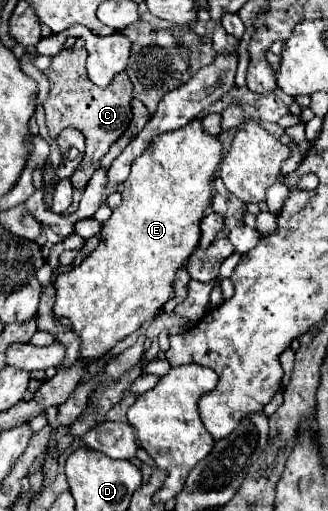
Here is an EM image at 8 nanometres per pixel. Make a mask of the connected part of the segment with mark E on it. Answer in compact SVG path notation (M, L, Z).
M192 120L184 128L156 136L146 152L134 160L130 176L124 182L122 204L112 212L108 222L102 224L98 248L88 258L84 258L78 268L66 270L54 280L54 318L66 318L70 322L70 330L78 334L80 358L84 364L102 360L116 346L116 342L140 330L146 320L154 320L164 304L174 298L174 274L180 266L186 264L188 256L198 246L200 220L212 202L212 182L220 162L222 142L216 136L208 136L200 120Z

